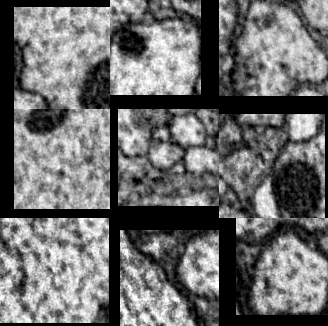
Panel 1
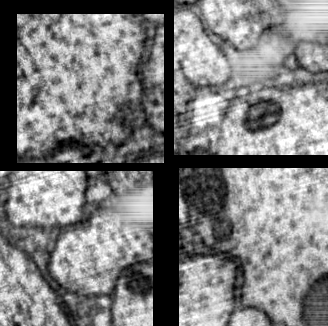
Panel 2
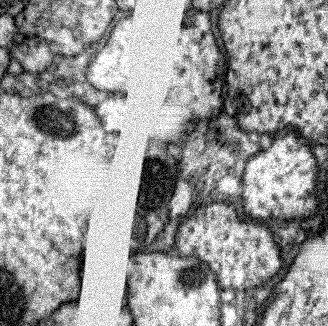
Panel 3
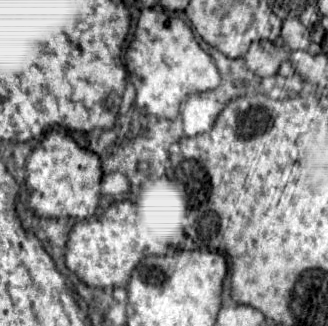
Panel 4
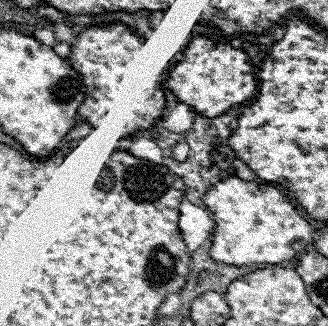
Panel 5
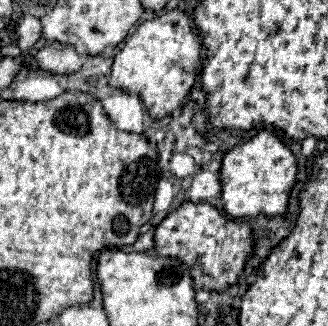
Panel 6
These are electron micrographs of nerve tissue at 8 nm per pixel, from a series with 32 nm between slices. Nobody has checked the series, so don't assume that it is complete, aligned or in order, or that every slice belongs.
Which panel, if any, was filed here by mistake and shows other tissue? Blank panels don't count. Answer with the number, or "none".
none

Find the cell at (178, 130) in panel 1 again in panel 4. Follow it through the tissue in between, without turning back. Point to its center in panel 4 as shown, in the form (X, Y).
(296, 36)

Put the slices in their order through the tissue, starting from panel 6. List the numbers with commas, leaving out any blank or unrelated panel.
6, 5, 4, 3, 2, 1

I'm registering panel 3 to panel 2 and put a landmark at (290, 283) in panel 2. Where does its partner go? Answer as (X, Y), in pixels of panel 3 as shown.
(35, 277)

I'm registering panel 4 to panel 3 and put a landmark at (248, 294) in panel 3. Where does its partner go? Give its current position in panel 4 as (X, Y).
(96, 292)

